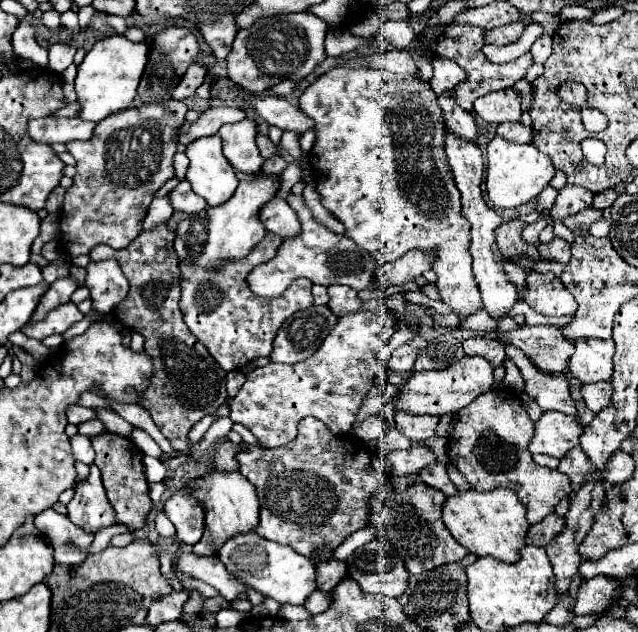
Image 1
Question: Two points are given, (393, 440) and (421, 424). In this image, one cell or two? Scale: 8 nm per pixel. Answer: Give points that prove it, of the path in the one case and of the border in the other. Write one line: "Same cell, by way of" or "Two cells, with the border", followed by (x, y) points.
Two cells, with the border (395, 427), (403, 435), (405, 435), (405, 437), (408, 437), (409, 439), (411, 439), (411, 441), (419, 443)

